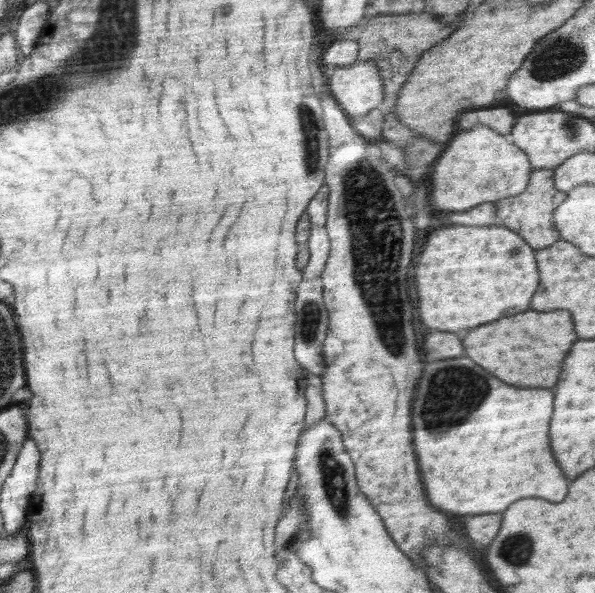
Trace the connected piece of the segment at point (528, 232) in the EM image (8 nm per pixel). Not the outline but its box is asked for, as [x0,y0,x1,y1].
[496,169,568,250]

